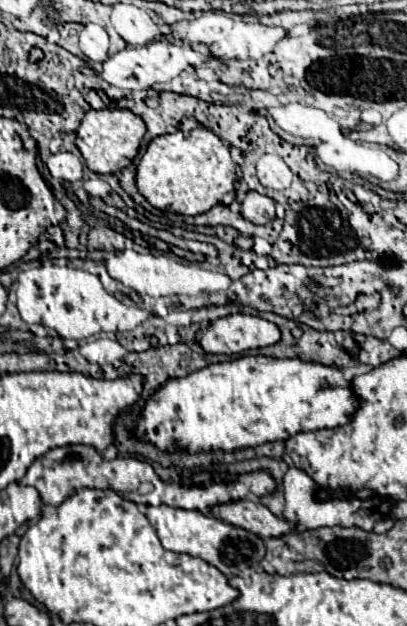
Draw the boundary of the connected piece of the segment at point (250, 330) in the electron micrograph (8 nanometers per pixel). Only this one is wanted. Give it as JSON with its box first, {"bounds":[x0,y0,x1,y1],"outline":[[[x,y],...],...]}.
{"bounds":[200,313,280,355],"outline":[[[236,313],[212,321],[202,333],[200,347],[206,353],[236,355],[248,349],[274,345],[276,341],[280,341],[280,331],[276,325],[254,315]]]}

